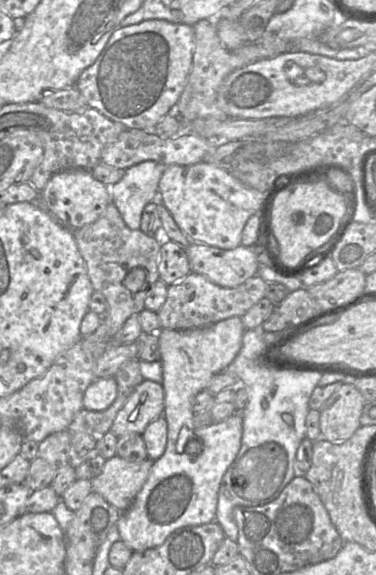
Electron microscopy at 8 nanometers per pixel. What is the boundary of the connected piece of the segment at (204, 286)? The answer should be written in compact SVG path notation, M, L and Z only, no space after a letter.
M190 272L168 286L167 298L157 312L161 329L186 330L206 327L234 316L242 317L254 304L265 297L267 281L255 275L234 288L224 288L205 276Z

